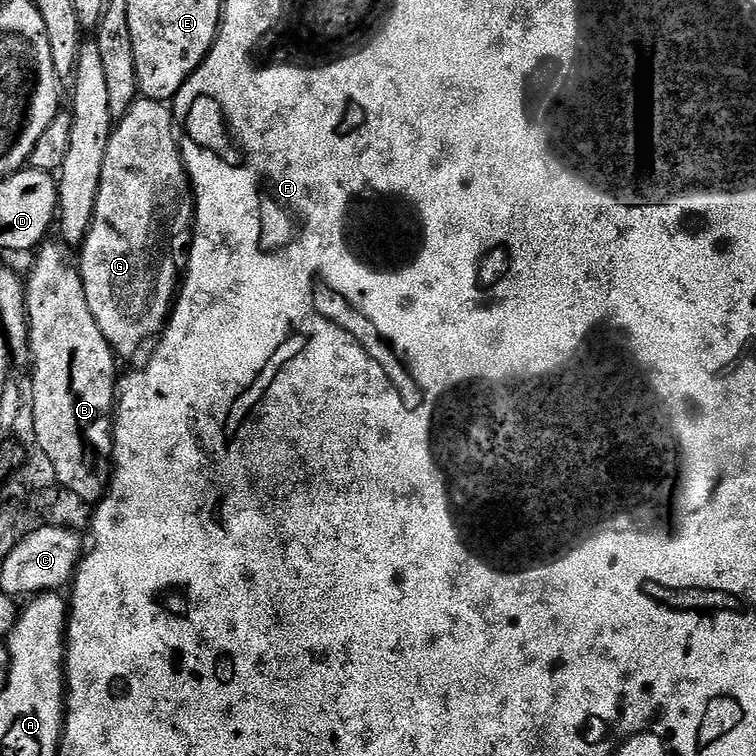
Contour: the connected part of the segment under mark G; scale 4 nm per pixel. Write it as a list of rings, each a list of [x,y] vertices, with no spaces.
[[[138,98],[130,106],[125,116],[115,121],[112,129],[112,137],[106,146],[106,162],[102,162],[102,182],[98,186],[98,198],[94,206],[92,225],[86,234],[84,243],[78,248],[78,267],[82,286],[86,290],[86,302],[90,302],[90,314],[94,314],[94,322],[98,322],[98,330],[106,338],[106,342],[112,347],[117,357],[132,356],[144,343],[155,341],[163,332],[166,317],[176,299],[176,294],[182,279],[182,257],[187,253],[192,234],[192,222],[194,219],[194,197],[192,194],[192,182],[188,179],[188,171],[184,160],[180,157],[180,141],[178,128],[174,123],[174,112],[167,103],[159,100],[145,100]]]

